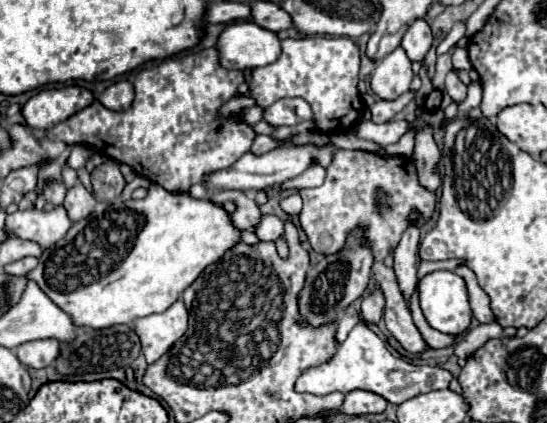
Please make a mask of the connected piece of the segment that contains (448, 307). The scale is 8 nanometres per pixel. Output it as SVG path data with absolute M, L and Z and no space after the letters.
M433 271L433 273L425 275L419 281L419 301L421 301L425 319L433 329L437 329L441 333L449 333L449 335L463 335L469 329L471 317L473 317L471 307L469 307L469 295L467 295L463 277L459 277L457 273Z

